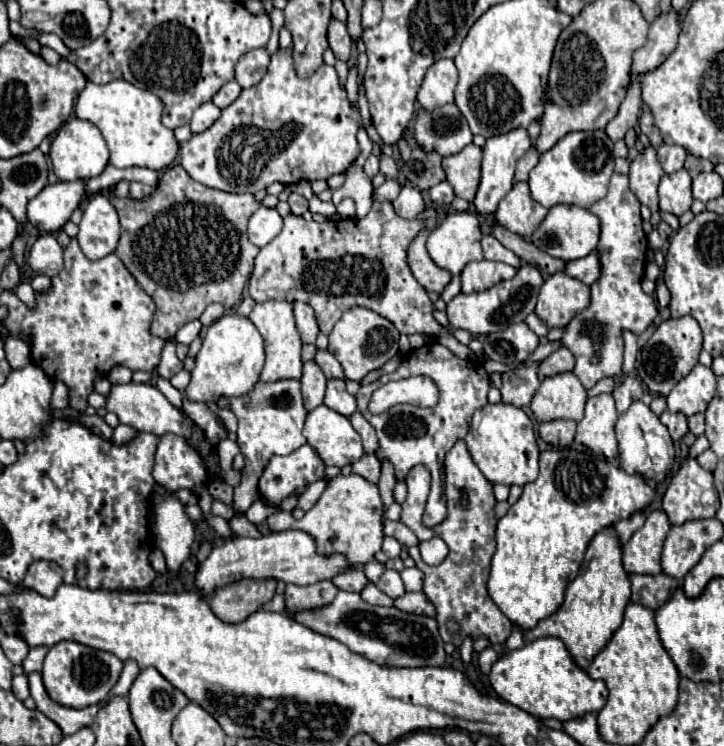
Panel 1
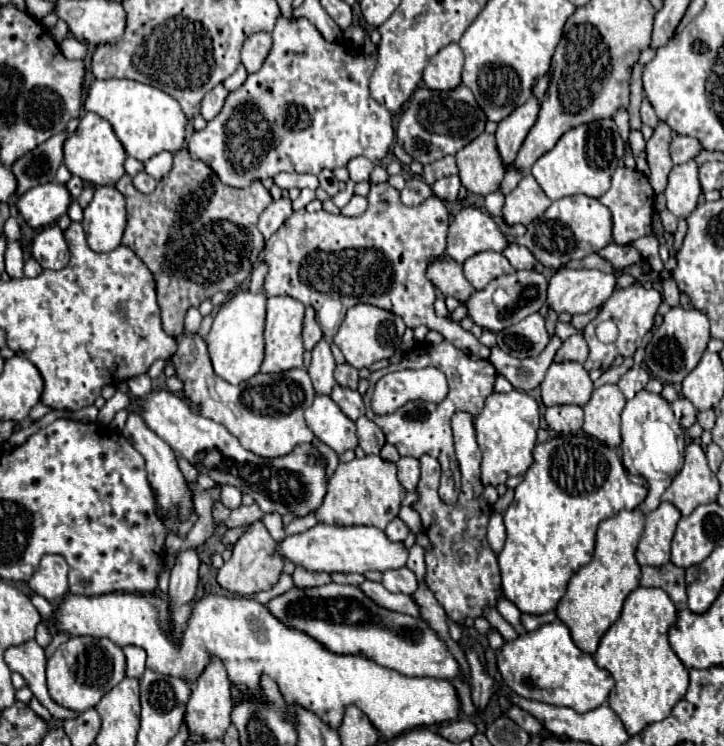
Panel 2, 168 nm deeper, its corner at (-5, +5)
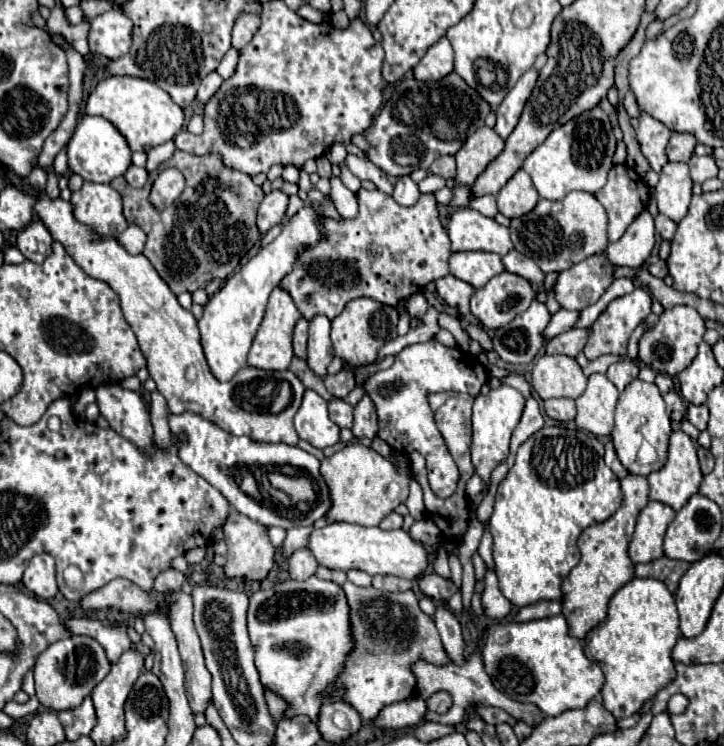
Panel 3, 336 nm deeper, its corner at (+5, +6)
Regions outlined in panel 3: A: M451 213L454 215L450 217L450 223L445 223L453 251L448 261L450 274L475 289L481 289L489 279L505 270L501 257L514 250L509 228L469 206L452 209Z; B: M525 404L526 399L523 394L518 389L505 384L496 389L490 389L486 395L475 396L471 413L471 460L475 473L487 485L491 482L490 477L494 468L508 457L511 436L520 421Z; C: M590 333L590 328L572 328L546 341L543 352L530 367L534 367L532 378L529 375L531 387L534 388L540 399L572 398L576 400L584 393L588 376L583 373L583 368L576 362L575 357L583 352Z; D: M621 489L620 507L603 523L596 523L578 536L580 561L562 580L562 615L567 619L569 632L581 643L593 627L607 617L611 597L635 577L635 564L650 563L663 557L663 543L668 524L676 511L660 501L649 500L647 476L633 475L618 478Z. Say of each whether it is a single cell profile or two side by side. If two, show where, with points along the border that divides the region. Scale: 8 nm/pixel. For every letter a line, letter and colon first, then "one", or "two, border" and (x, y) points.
A: two, border (453, 252), (458, 250), (486, 250), (495, 252), (500, 258)
B: one
C: two, border (543, 352), (548, 354), (561, 353), (574, 358)
D: two, border (649, 500), (636, 516), (629, 538), (627, 551), (630, 560), (634, 564)

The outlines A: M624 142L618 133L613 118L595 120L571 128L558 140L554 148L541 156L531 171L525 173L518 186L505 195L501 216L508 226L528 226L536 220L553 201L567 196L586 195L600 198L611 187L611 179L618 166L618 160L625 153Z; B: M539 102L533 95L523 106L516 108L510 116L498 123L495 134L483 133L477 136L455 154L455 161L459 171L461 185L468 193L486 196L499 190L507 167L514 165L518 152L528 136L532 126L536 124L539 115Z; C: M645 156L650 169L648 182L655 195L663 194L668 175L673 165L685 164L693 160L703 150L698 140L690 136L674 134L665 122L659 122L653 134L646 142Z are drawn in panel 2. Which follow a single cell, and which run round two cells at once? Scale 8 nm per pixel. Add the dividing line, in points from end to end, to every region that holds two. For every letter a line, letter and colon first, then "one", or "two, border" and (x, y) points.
A: two, border (531, 172), (541, 190), (552, 201)
B: two, border (495, 134), (494, 143), (498, 157), (506, 167)
C: two, border (673, 133), (668, 145), (673, 164)

